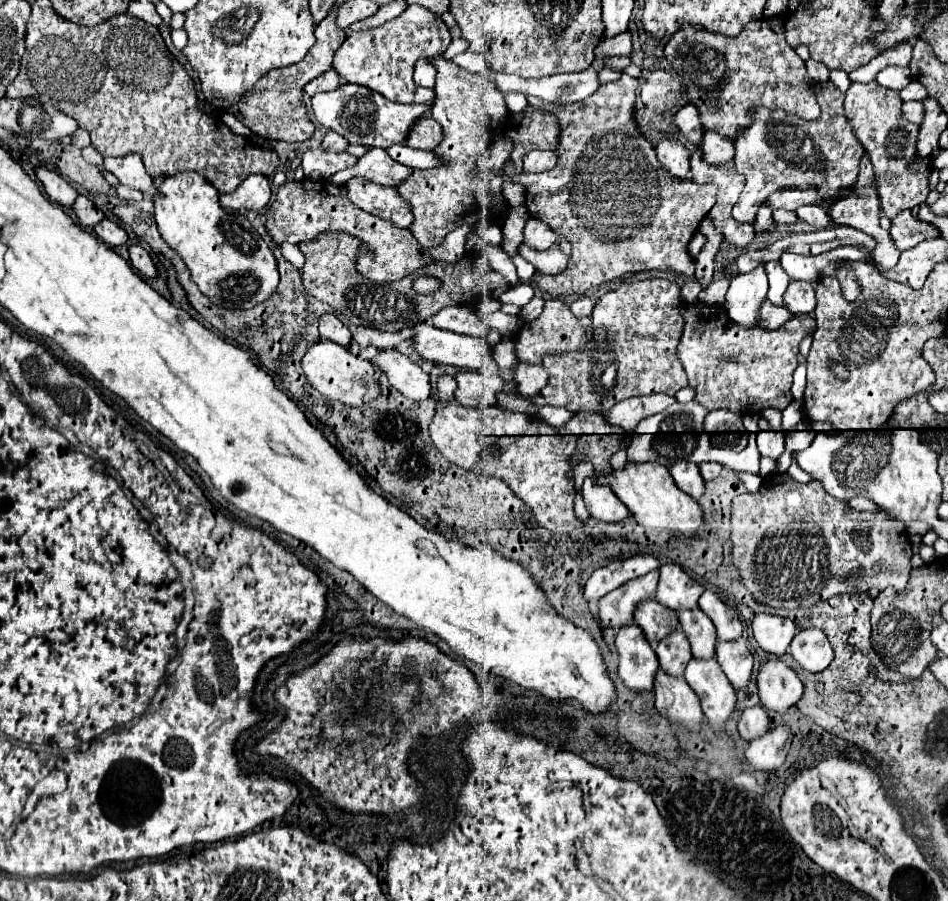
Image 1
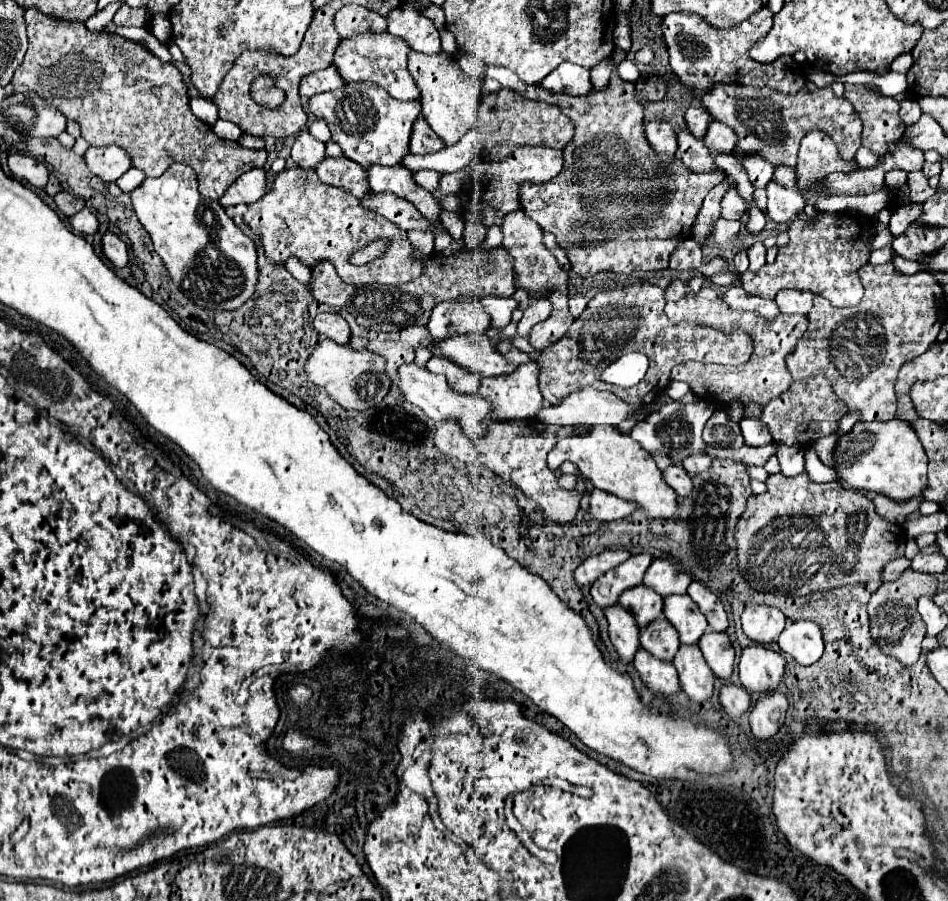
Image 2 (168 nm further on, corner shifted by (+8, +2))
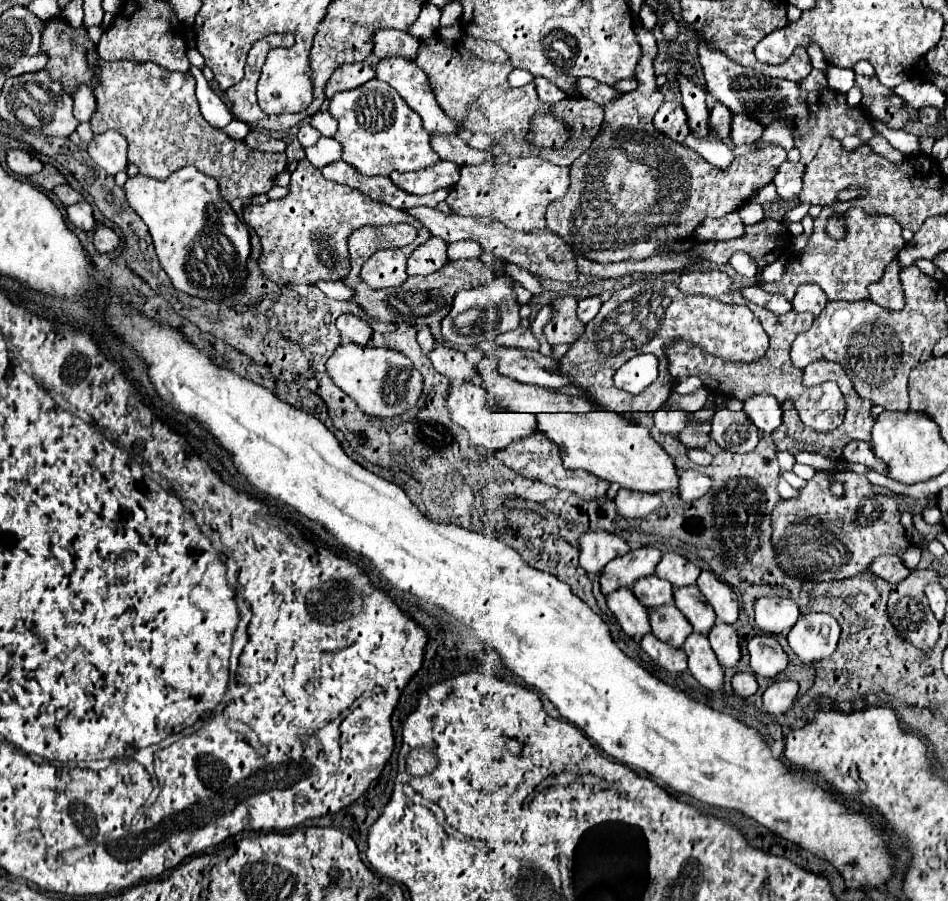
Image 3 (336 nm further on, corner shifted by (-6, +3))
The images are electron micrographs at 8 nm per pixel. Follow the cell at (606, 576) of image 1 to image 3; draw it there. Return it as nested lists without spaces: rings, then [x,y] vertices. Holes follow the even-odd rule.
[[[590,530],[584,532],[578,540],[580,544],[580,566],[588,574],[600,574],[602,566],[612,558],[626,554],[630,550],[628,542],[620,536],[606,530]]]

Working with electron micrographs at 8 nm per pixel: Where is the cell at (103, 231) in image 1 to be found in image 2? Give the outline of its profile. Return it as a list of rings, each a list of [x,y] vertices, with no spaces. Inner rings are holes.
[[[86,207],[82,211],[78,211],[78,215],[70,217],[70,223],[78,233],[84,233],[84,235],[98,233],[98,219]]]

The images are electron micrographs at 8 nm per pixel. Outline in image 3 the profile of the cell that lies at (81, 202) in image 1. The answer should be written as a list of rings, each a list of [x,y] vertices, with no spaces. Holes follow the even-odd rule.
[[[60,184],[60,186],[56,186],[52,192],[58,196],[58,200],[60,200],[64,206],[70,206],[72,202],[80,202],[80,200],[82,200],[82,194],[78,194],[76,190],[72,190],[68,184]]]

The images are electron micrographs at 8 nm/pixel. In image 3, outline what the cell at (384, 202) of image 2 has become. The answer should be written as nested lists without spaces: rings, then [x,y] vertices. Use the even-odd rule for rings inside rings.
[[[418,206],[408,210],[414,218],[422,220],[424,226],[438,238],[442,238],[446,244],[458,242],[458,240],[474,240],[482,246],[484,252],[490,252],[496,258],[502,258],[508,264],[516,264],[524,270],[528,270],[534,276],[540,278],[550,278],[550,280],[560,280],[560,282],[574,282],[578,280],[578,270],[576,270],[576,254],[572,248],[554,234],[548,228],[534,228],[530,232],[518,232],[512,228],[506,228],[504,224],[496,222],[494,218],[468,218],[468,216],[458,216],[458,214],[442,214],[436,208],[426,208]]]

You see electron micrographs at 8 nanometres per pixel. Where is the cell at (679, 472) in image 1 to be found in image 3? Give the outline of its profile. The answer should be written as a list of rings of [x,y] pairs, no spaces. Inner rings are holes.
[[[684,470],[680,474],[678,492],[680,492],[680,498],[686,502],[702,498],[710,488],[712,488],[712,480],[698,470]]]

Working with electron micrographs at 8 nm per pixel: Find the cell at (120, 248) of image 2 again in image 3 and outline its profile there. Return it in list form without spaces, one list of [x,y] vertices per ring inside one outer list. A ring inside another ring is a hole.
[[[98,226],[94,230],[94,246],[98,252],[110,252],[116,246],[120,246],[120,238],[114,234],[112,228],[106,226]]]

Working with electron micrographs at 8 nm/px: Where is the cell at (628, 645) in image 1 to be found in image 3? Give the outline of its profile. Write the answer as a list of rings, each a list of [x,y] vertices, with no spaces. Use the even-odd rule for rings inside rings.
[[[630,588],[614,590],[606,596],[606,604],[628,636],[642,638],[644,632],[650,632],[648,610],[638,602]]]

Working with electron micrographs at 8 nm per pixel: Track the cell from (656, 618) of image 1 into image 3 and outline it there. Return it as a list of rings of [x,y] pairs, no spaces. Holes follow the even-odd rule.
[[[654,574],[646,576],[646,578],[640,578],[636,582],[636,586],[632,588],[632,592],[646,608],[654,608],[654,606],[668,604],[668,602],[674,600],[672,584],[662,580],[662,578],[656,578]]]

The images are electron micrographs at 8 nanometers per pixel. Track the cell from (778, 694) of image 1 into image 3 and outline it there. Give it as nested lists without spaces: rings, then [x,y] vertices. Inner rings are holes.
[[[770,634],[752,636],[748,640],[748,654],[750,654],[750,666],[756,676],[774,678],[788,664],[786,652],[778,644],[778,640]]]

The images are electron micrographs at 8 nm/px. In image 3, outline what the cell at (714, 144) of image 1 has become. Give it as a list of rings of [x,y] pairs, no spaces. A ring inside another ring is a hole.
[[[734,114],[732,132],[730,132],[730,140],[734,146],[754,144],[756,140],[760,140],[762,132],[764,132],[764,126],[760,126],[760,122],[756,122],[744,114]]]

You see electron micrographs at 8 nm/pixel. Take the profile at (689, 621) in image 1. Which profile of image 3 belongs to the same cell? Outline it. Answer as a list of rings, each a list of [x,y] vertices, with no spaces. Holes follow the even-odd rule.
[[[684,586],[674,590],[674,604],[676,608],[686,616],[686,620],[692,624],[694,632],[708,634],[708,630],[714,626],[714,610],[708,606],[708,600],[700,594],[698,586]]]

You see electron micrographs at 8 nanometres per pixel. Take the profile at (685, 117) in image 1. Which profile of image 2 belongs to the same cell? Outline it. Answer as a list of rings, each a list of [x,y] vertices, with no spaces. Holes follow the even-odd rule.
[[[696,103],[696,105],[690,105],[690,107],[686,109],[684,119],[686,119],[688,131],[690,131],[694,137],[700,139],[700,137],[706,133],[706,127],[708,127],[708,119],[710,119],[710,115],[708,115],[708,111],[704,109],[702,103]]]

